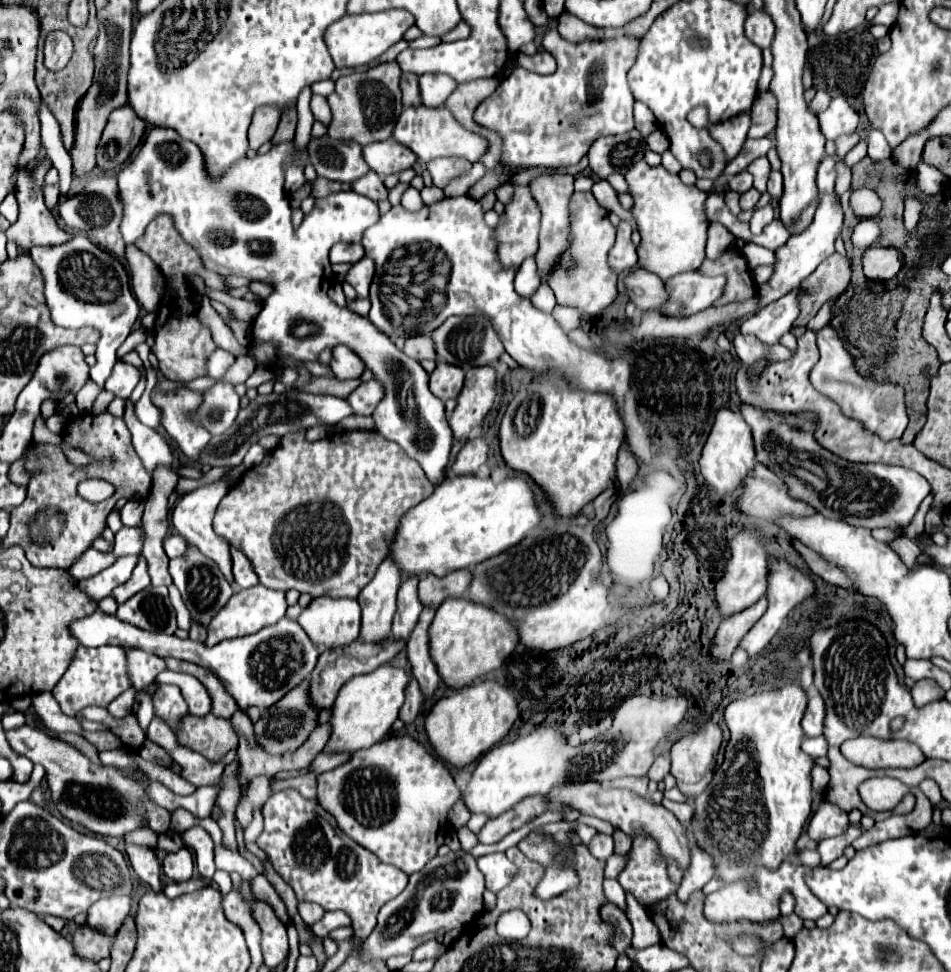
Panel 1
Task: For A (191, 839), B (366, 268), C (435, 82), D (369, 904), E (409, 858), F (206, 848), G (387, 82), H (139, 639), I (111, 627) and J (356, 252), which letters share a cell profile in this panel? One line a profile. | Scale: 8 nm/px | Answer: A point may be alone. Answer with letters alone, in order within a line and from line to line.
A F
B
C
D
E
G
H I
J

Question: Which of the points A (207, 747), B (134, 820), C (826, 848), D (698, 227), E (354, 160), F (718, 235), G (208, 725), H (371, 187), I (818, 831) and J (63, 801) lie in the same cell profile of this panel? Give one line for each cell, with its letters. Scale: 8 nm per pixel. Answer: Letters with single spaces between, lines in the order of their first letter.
A G
B J
C
D
E
F
H
I

